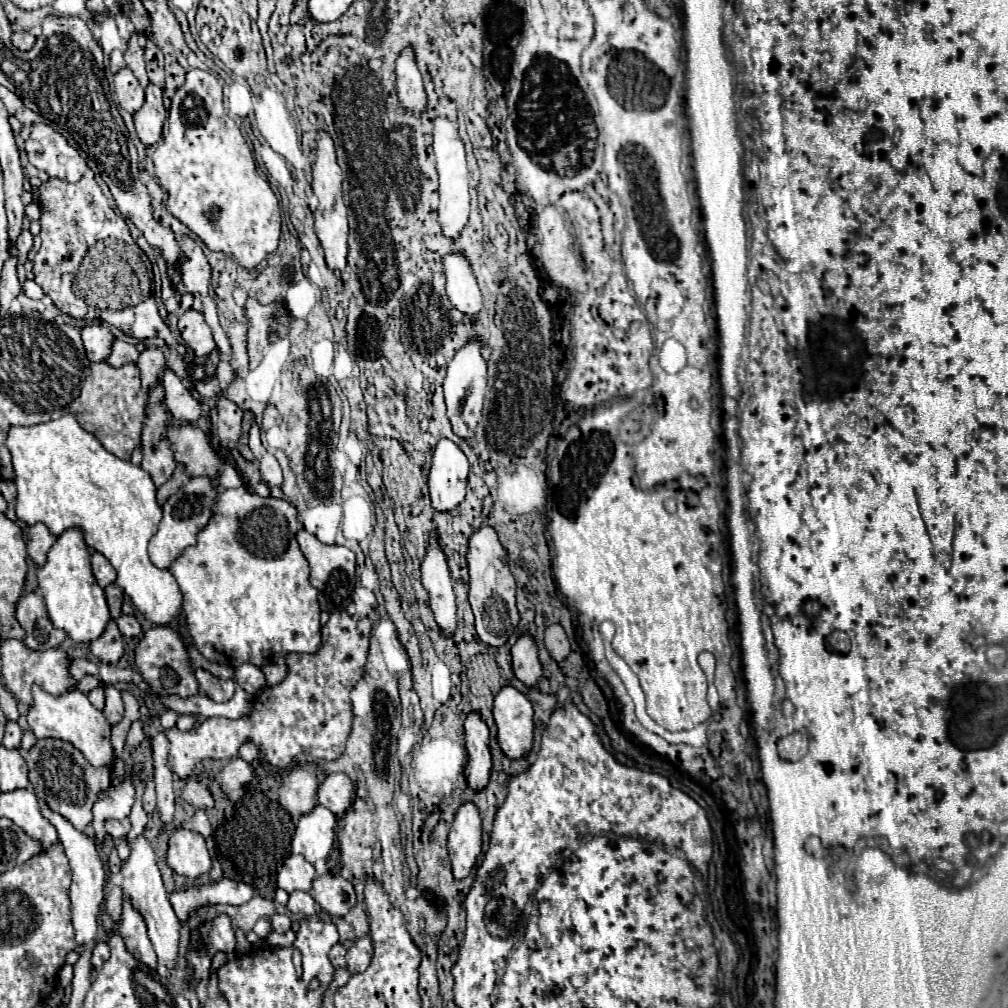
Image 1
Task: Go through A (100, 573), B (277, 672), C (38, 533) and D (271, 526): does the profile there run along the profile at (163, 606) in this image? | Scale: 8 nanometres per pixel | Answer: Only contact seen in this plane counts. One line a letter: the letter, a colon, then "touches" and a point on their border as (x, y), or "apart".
A: touches (109, 562)
B: apart
C: touches (45, 526)
D: touches (179, 589)

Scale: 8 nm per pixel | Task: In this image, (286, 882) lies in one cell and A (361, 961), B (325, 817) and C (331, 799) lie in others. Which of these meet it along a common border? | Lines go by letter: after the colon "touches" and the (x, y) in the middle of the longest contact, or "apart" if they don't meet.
A: apart
B: touches (303, 856)
C: apart

